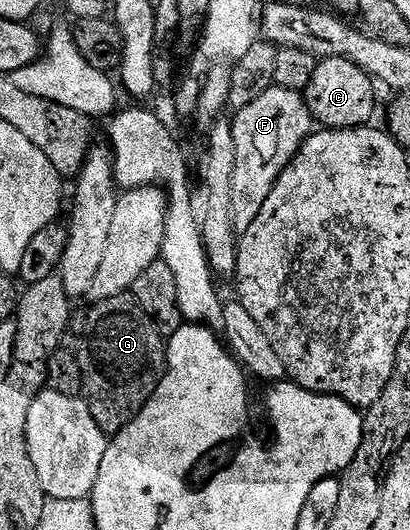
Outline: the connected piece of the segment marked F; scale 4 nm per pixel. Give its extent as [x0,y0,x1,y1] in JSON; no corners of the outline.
[230,86,314,233]

